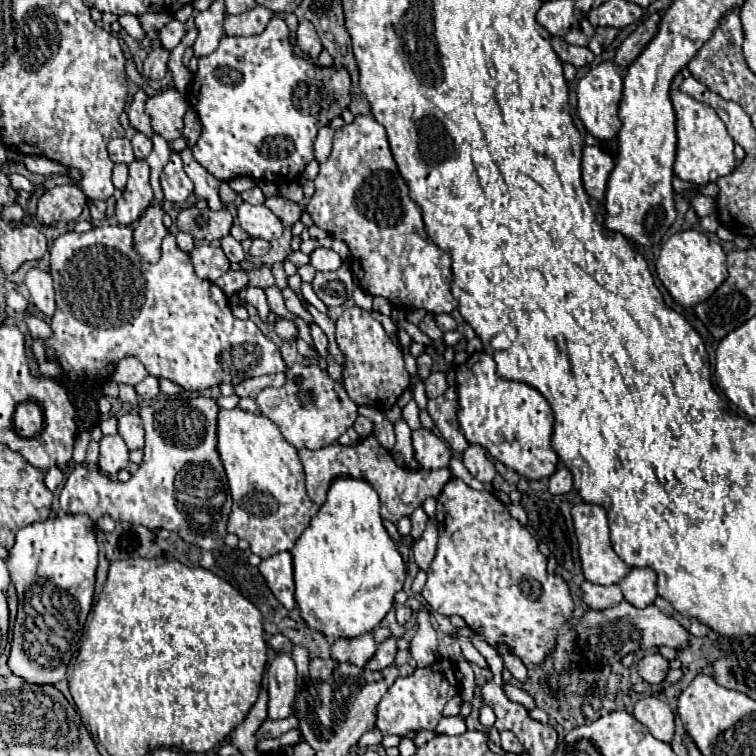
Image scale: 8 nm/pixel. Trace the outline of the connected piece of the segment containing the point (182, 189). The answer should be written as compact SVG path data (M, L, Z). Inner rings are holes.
M171 152L169 162L163 166L161 186L165 200L169 202L185 202L193 192L193 182L187 178L181 156L177 152Z

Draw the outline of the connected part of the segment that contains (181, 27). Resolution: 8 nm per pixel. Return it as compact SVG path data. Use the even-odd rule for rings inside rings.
M171 18L171 22L159 32L161 46L165 50L173 50L181 42L183 36L185 36L185 24L181 24L177 18Z

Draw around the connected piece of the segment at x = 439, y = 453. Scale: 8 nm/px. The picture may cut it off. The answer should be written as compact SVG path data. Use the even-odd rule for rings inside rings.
M425 428L415 430L413 432L413 448L415 448L415 458L423 470L445 468L451 462L449 446L431 430L425 430Z

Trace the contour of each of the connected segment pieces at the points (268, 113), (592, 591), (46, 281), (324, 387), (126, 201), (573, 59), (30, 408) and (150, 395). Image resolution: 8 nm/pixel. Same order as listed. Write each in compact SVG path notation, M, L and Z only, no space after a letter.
M273 16L257 36L223 36L219 48L199 60L189 104L201 120L201 136L193 156L217 180L249 176L285 184L297 180L313 160L317 130L349 104L349 72L321 68L301 60L289 40L283 18Z
M585 580L581 584L581 592L583 592L583 602L593 610L603 610L603 608L615 606L623 600L623 592L617 584L599 586L599 584L593 584L593 582Z
M31 268L25 274L25 284L31 292L31 300L33 304L47 316L53 316L55 312L55 294L53 294L53 280L51 274L39 268Z
M293 364L287 372L287 382L281 388L265 388L255 398L257 408L263 416L277 424L283 438L299 448L319 450L339 440L339 436L349 430L357 418L357 404L347 398L341 384L333 382L325 370L317 364Z
M135 160L129 164L129 180L123 196L115 202L115 212L111 220L123 226L135 224L153 202L153 190L149 184L149 164L145 160Z
M553 36L551 44L553 44L553 50L557 52L557 56L561 58L561 62L569 62L575 68L583 68L583 66L587 66L587 64L593 62L593 54L591 54L589 48L571 46L563 38L559 38L559 36Z
M27 400L27 402L21 402L15 410L15 416L13 416L13 422L15 422L15 428L21 436L25 438L33 438L35 434L41 432L43 428L43 410L37 402L33 400Z
M147 376L141 384L135 386L135 390L137 390L137 394L139 394L145 402L153 402L153 400L161 394L161 390L159 390L159 380L157 380L155 376Z

